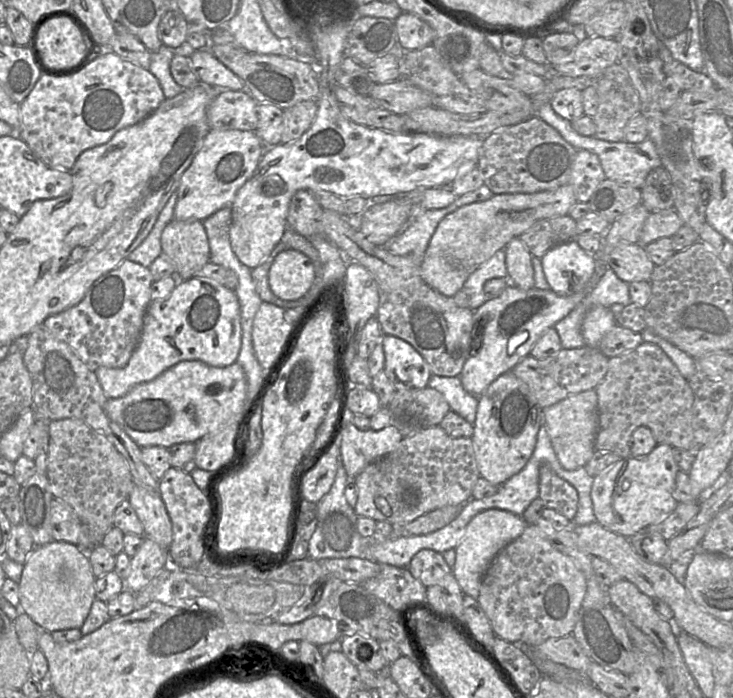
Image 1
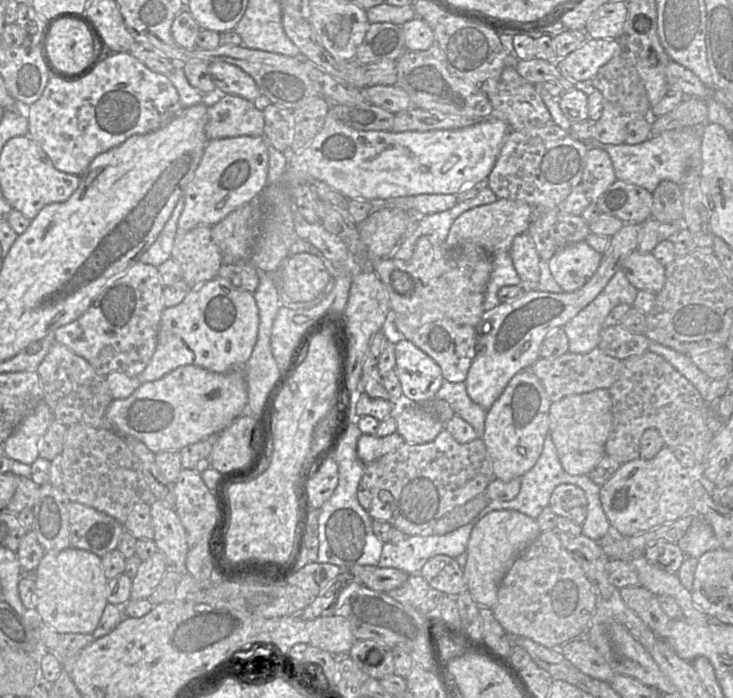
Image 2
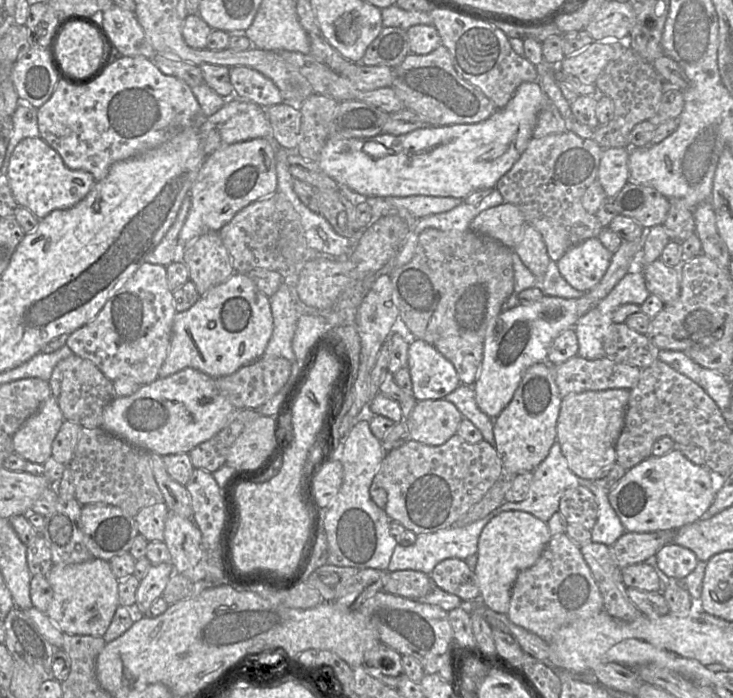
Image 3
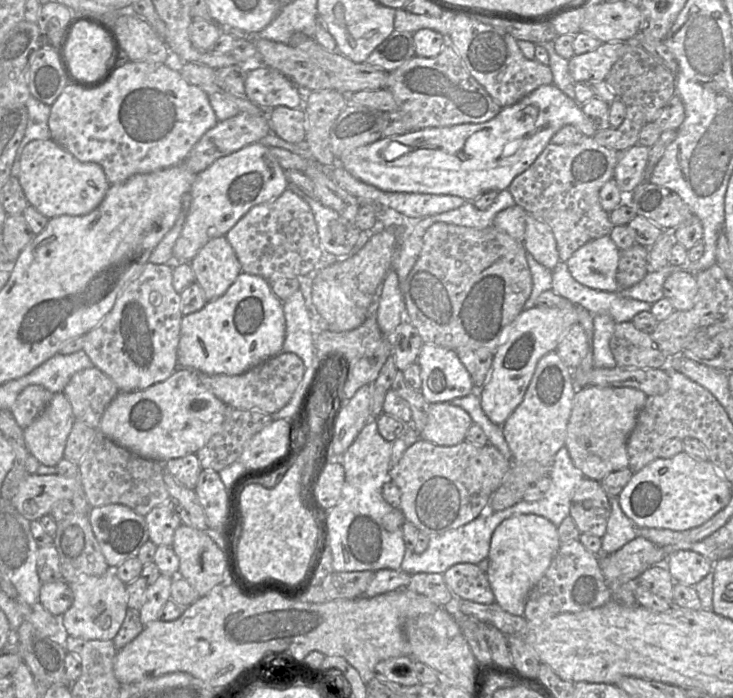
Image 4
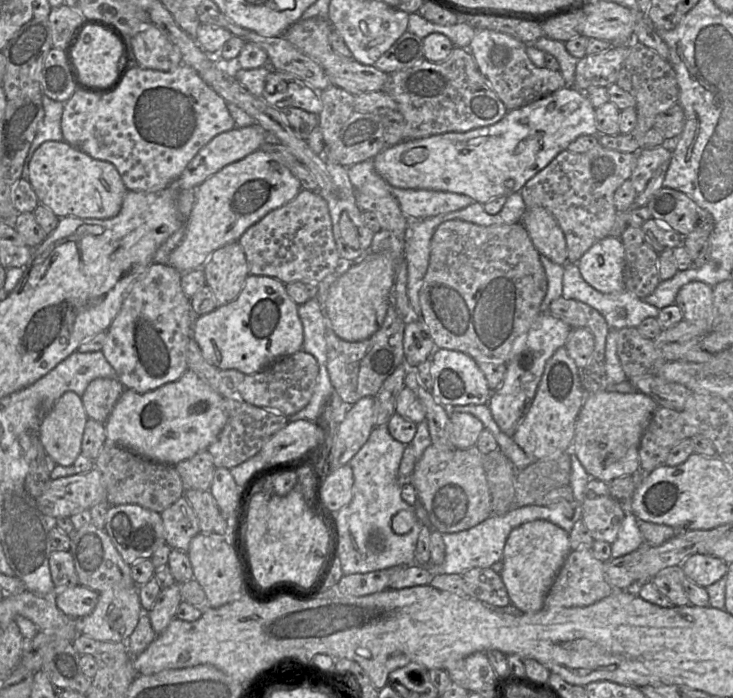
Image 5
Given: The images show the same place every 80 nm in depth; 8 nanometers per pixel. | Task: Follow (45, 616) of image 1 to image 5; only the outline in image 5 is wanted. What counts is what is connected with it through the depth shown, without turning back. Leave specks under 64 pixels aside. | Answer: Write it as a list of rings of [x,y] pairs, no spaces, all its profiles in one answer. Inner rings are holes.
[[[111,588],[98,593],[98,603],[93,612],[75,618],[80,634],[101,642],[126,641],[141,615],[137,588]]]

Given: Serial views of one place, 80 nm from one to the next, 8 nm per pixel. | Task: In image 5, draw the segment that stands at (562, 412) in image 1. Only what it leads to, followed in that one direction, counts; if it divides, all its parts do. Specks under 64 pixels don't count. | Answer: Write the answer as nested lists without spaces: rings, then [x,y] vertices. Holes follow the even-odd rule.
[[[605,390],[587,394],[577,416],[570,452],[592,478],[606,483],[615,478],[637,474],[640,471],[640,441],[657,408],[658,404],[653,398],[639,391],[620,393]]]

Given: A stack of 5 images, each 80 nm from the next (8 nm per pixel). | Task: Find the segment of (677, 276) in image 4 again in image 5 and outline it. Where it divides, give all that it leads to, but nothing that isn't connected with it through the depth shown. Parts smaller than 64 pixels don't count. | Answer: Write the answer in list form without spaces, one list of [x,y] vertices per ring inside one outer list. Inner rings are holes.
[[[692,281],[678,291],[675,304],[688,321],[706,319],[713,310],[713,288],[701,281]]]

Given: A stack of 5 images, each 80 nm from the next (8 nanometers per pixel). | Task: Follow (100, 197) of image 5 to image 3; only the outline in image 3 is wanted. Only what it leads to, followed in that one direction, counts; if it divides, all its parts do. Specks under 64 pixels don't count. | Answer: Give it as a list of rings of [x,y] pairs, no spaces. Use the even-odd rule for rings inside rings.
[[[40,137],[25,138],[16,145],[8,159],[5,175],[17,204],[30,210],[39,220],[52,211],[74,207],[96,183],[89,172],[69,169],[61,156]]]

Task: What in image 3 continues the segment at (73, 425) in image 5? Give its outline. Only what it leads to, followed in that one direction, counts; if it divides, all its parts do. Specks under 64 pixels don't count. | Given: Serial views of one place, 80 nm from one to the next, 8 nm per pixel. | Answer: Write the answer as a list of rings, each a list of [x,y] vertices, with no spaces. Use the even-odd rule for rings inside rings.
[[[48,398],[12,435],[13,452],[27,462],[44,464],[64,420],[57,400]]]

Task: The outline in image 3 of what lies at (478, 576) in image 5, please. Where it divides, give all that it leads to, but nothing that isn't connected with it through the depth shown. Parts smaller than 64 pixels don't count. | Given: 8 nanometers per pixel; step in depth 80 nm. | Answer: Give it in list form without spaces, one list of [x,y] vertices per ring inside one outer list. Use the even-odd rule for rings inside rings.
[[[445,559],[429,574],[436,587],[462,601],[480,601],[474,572],[460,559]]]

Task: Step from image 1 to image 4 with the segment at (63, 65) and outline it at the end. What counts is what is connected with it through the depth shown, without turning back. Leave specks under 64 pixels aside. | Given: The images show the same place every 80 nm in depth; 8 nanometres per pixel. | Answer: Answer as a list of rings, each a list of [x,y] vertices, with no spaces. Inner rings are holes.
[[[85,21],[77,23],[62,46],[63,64],[85,82],[104,82],[117,55],[113,38],[101,28]]]

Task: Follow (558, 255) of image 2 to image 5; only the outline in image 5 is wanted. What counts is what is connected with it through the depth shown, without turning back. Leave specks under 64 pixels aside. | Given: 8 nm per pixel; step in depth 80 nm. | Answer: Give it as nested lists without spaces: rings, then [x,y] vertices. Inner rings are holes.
[[[607,236],[597,241],[576,262],[583,279],[603,293],[623,291],[625,249],[617,237]]]

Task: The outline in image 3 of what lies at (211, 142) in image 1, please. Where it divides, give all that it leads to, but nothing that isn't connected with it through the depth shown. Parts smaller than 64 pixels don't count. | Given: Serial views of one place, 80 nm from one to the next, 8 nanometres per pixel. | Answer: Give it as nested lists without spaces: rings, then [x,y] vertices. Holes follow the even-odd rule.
[[[266,138],[234,143],[206,156],[189,192],[191,206],[179,232],[179,246],[204,233],[219,232],[241,209],[276,192],[275,154]]]

